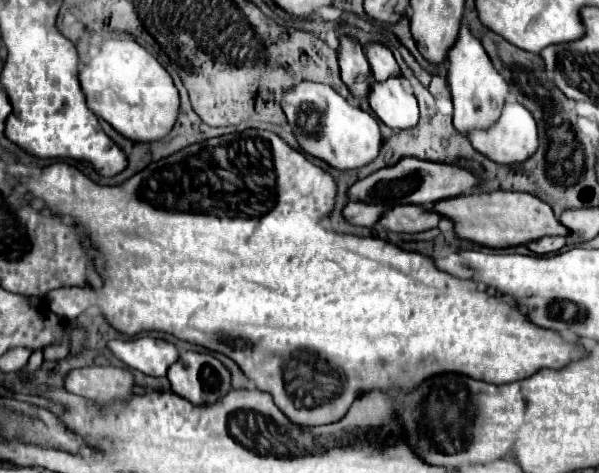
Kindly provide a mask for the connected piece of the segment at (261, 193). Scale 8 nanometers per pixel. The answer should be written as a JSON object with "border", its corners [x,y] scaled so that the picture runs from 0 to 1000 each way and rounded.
{"border":[[[417,271],[404,283],[377,283],[344,296],[341,304],[321,304],[280,334],[247,347],[217,381],[194,393],[167,393],[154,385],[144,368],[137,368],[127,351],[117,351],[110,342],[93,342],[73,355],[63,381],[33,376],[33,385],[47,393],[47,406],[57,419],[70,419],[90,452],[117,452],[130,474],[147,478],[154,520],[177,541],[174,605],[167,613],[100,609],[83,617],[80,634],[87,634],[90,664],[120,681],[147,647],[167,647],[180,681],[207,706],[224,710],[237,698],[267,698],[301,719],[371,744],[381,757],[387,757],[417,803],[424,803],[431,825],[451,829],[457,854],[481,879],[484,892],[497,901],[538,901],[564,892],[581,871],[588,846],[601,837],[601,829],[641,825],[658,812],[668,820],[691,820],[691,812],[731,786],[768,786],[795,803],[845,812],[881,799],[905,778],[938,778],[952,765],[958,736],[972,740],[968,727],[945,727],[932,702],[905,698],[885,685],[878,672],[871,672],[865,651],[851,647],[848,638],[828,626],[811,622],[791,592],[768,592],[751,584],[748,575],[735,575],[725,562],[721,545],[715,541],[705,541],[698,533],[678,533],[638,503],[604,503],[604,499],[581,499],[581,495],[564,495],[558,486],[544,486],[538,478],[538,465],[551,457],[561,427],[558,376],[541,355],[521,347],[504,321],[491,317],[484,304],[477,304],[464,283],[451,275]]]}

